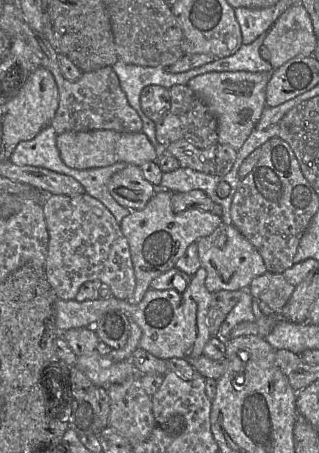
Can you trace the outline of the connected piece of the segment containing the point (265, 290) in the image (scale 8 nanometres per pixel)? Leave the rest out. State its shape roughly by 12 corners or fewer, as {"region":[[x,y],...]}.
{"region":[[267,271],[252,280],[255,299],[280,312],[295,288]]}

